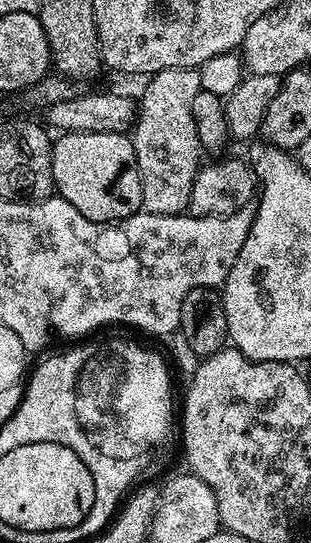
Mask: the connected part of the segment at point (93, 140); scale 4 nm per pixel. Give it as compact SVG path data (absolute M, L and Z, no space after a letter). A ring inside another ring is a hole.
M67 132L53 141L50 153L54 192L72 202L84 218L97 224L109 224L127 220L142 208L140 174L134 142L129 135L120 132Z

